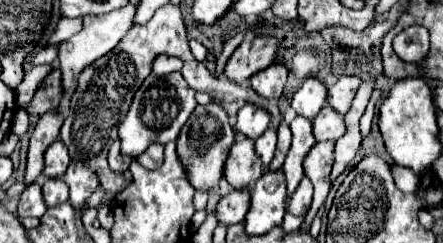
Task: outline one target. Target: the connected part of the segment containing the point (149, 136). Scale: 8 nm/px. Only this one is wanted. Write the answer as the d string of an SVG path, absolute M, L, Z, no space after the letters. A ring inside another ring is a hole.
M171 72L167 76L147 76L141 88L137 90L133 104L119 128L121 138L121 152L137 158L143 150L147 150L149 144L161 142L167 144L179 136L179 130L195 110L195 90L183 80L181 72Z

